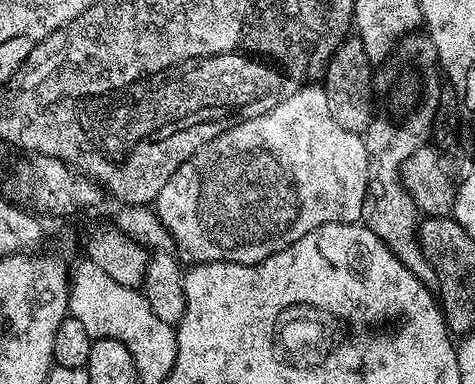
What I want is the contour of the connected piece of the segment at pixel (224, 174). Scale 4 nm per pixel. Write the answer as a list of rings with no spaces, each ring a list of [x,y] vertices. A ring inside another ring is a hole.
[[[306,83],[299,91],[295,91],[295,95],[291,95],[287,99],[283,99],[283,103],[271,107],[271,111],[267,111],[255,119],[241,119],[236,123],[238,125],[233,125],[230,129],[226,128],[218,137],[208,140],[205,148],[195,155],[191,155],[191,159],[184,161],[175,171],[175,175],[171,175],[171,179],[167,179],[167,183],[163,183],[163,191],[159,191],[155,202],[157,218],[163,223],[166,234],[175,244],[182,245],[194,257],[192,259],[194,262],[230,261],[244,265],[257,265],[263,259],[291,247],[299,239],[303,239],[303,235],[315,231],[315,227],[323,227],[331,223],[351,225],[360,222],[363,199],[367,195],[367,183],[369,182],[369,156],[365,138],[362,134],[347,131],[347,127],[339,127],[339,123],[335,123],[335,118],[331,116],[331,107],[327,107],[327,95],[320,84]]]

